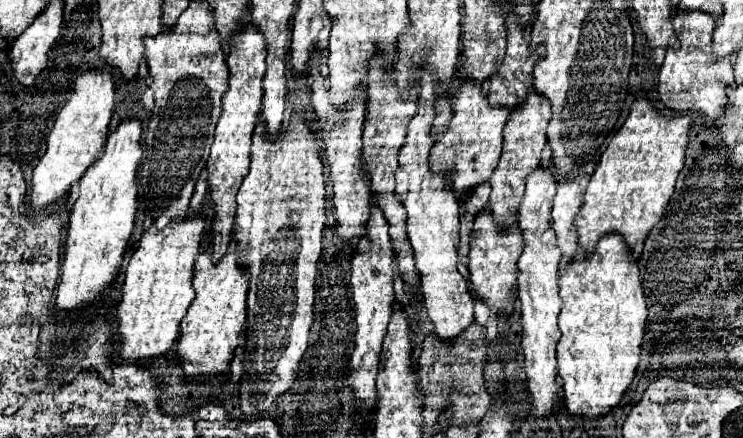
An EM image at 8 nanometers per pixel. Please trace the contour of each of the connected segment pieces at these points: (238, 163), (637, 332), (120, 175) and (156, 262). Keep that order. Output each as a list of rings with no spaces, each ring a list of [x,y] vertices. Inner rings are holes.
[[[250,23],[244,27],[246,31],[240,31],[232,37],[232,51],[226,59],[230,69],[230,91],[222,95],[222,115],[216,125],[214,145],[210,159],[206,163],[208,169],[208,205],[214,211],[212,219],[212,263],[220,263],[220,259],[226,253],[226,247],[232,239],[232,225],[234,225],[234,211],[236,211],[236,193],[242,185],[242,179],[248,175],[250,167],[250,145],[252,135],[256,127],[256,117],[262,111],[262,91],[254,91],[260,87],[264,71],[266,71],[266,43],[264,35],[254,29]]]
[[[606,235],[598,241],[596,251],[590,259],[574,259],[560,271],[560,341],[558,341],[558,375],[564,383],[564,405],[570,415],[580,415],[584,419],[604,417],[610,413],[626,395],[638,363],[644,337],[644,315],[646,315],[646,297],[642,293],[638,261],[628,253],[628,247],[620,235]]]
[[[128,119],[120,123],[106,137],[100,159],[80,179],[80,193],[70,213],[66,251],[56,289],[56,307],[62,311],[82,311],[96,305],[120,271],[138,207],[136,169],[142,159],[140,135],[142,121]]]
[[[198,215],[186,217],[182,221],[172,221],[164,231],[148,229],[142,235],[138,249],[130,257],[122,285],[122,299],[116,313],[118,337],[122,343],[118,353],[122,359],[156,359],[172,349],[178,337],[180,321],[194,301],[194,261],[208,227],[208,219]]]

